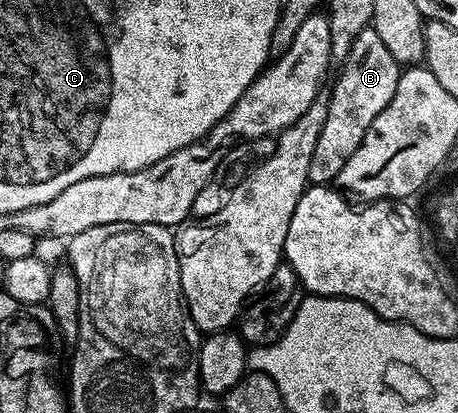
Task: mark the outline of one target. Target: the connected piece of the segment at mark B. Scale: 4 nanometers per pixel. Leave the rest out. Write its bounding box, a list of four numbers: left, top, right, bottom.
[308,26,400,185]

